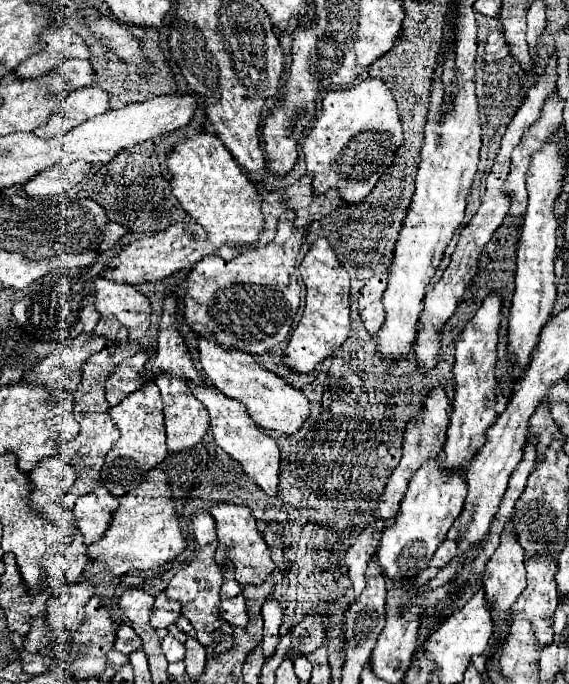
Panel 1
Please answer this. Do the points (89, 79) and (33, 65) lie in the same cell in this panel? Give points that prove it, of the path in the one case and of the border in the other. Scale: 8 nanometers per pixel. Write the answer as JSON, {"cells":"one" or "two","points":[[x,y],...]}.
{"cells":"two","points":[[57,70],[60,67],[60,64],[63,64],[65,61],[71,59],[89,60]]}

